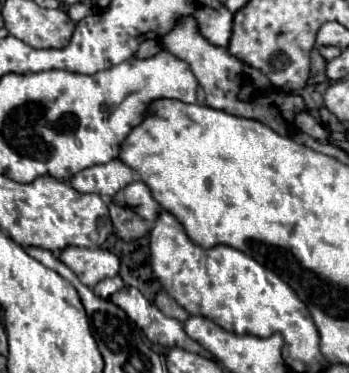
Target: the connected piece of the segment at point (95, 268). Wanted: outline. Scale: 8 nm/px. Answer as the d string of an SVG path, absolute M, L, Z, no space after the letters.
M68 246L60 252L58 260L64 262L88 288L94 288L104 278L116 276L120 268L120 260L102 248Z

